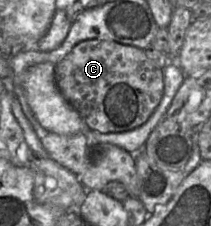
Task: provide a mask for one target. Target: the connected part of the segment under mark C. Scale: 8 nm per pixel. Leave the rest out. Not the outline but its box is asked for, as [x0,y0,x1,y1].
[55,40,164,133]

